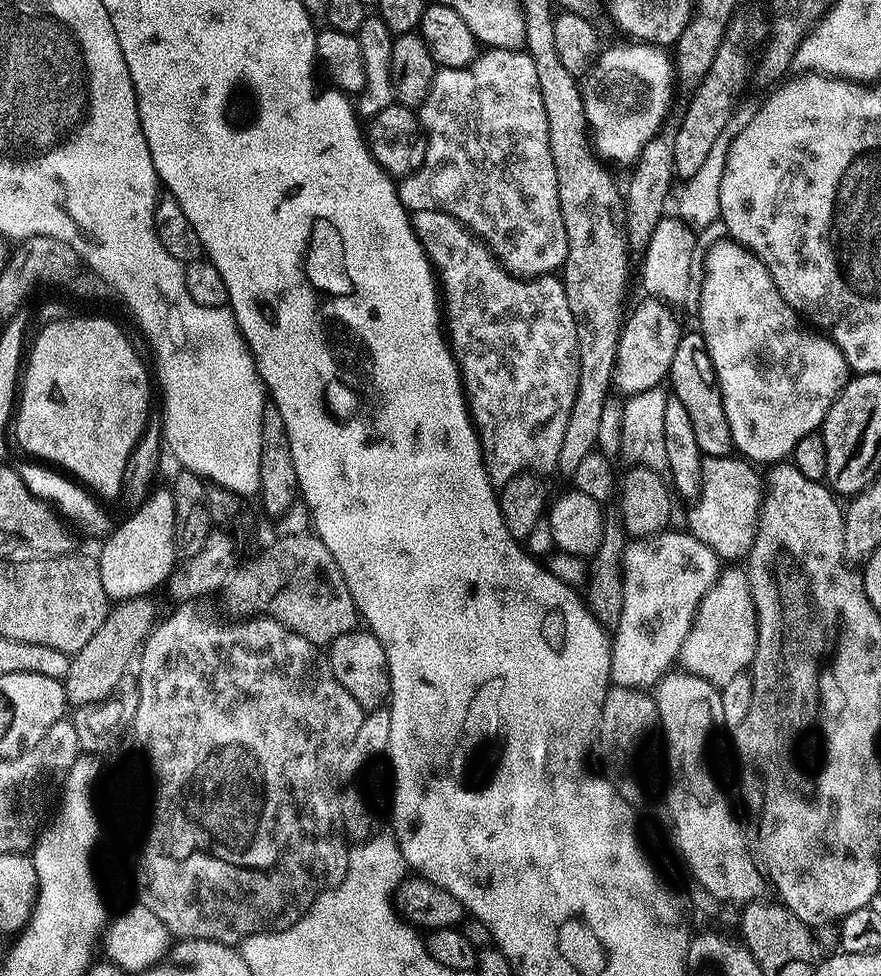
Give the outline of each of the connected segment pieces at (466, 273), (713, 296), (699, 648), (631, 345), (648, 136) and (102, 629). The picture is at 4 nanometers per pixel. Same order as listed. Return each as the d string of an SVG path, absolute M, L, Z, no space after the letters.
M418 210L411 213L412 217L412 229L414 234L418 238L420 245L424 247L424 253L428 255L428 260L432 264L432 267L436 274L438 281L438 287L442 293L442 312L446 317L446 336L450 341L450 347L452 355L456 357L456 364L460 367L460 379L464 382L464 394L468 402L468 411L472 417L473 424L478 429L478 435L480 438L480 449L484 455L484 465L486 466L486 474L491 478L493 485L503 486L506 482L510 482L510 478L514 478L520 472L526 472L529 470L540 470L536 468L549 468L549 470L555 469L556 459L558 458L558 450L562 450L562 434L566 434L566 422L570 422L570 410L574 410L574 394L578 394L578 330L576 329L576 323L574 322L574 314L570 314L570 302L566 302L566 290L564 289L563 279L559 275L549 274L547 276L534 276L531 278L521 278L513 276L495 256L492 255L492 251L488 249L488 245L483 240L472 235L463 224L459 224L458 221L445 212L439 212L438 210Z
M731 238L720 240L707 251L704 264L698 331L704 335L720 383L732 443L743 459L771 466L791 457L794 446L823 425L836 395L850 379L850 369L833 340L802 323L782 294L778 294L778 286L774 286L774 278L770 278L764 264L747 248Z
M740 566L725 567L715 586L700 603L692 630L680 651L679 663L683 671L721 686L751 665L755 649L756 607L750 594L748 573Z
M644 298L633 312L631 309L627 313L612 375L612 387L621 392L621 397L629 398L642 390L661 387L667 381L670 362L674 362L674 350L678 350L682 335L682 327L672 313L669 305L653 298Z
M643 42L603 49L589 65L580 82L584 119L590 131L590 140L597 155L605 161L633 165L645 144L661 133L661 126L670 110L674 64L663 47Z
M151 595L135 596L109 607L102 626L99 626L88 643L70 659L70 670L62 681L69 705L95 706L112 695L118 686L118 680L130 672L140 649L144 647L144 640L158 623L156 604L152 599Z

